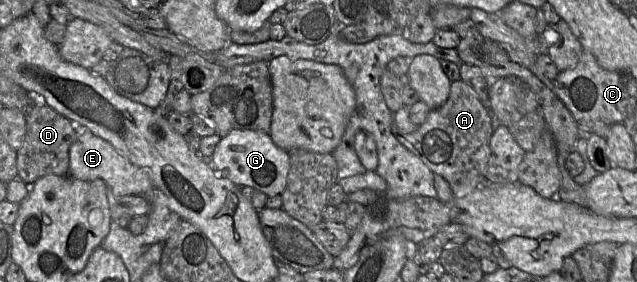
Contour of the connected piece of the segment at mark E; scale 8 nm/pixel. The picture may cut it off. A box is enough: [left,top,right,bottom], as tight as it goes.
[69,128,154,196]

